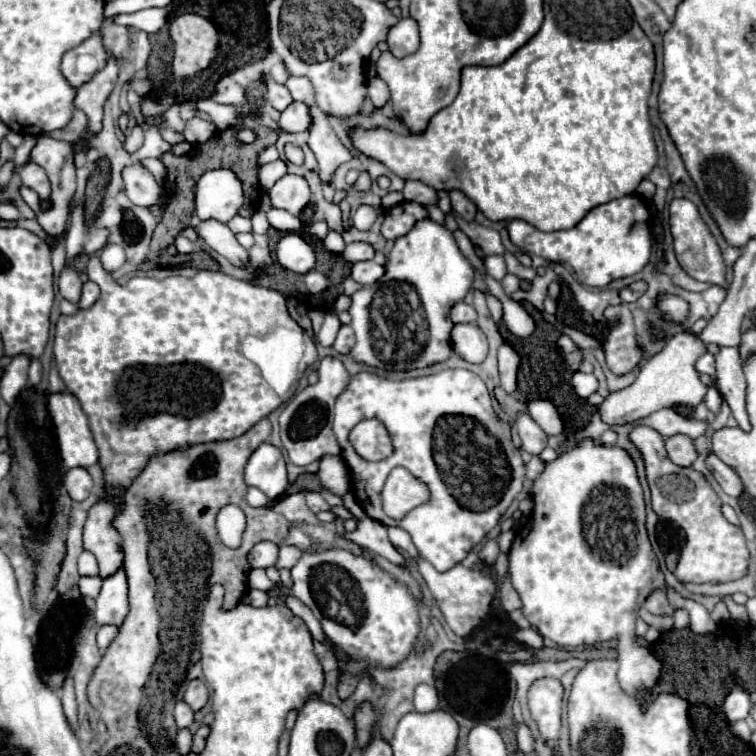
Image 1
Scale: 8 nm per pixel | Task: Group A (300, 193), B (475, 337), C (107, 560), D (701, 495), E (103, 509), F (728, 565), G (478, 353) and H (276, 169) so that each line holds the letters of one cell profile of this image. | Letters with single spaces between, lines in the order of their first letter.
A
B G
C E
D F
H

